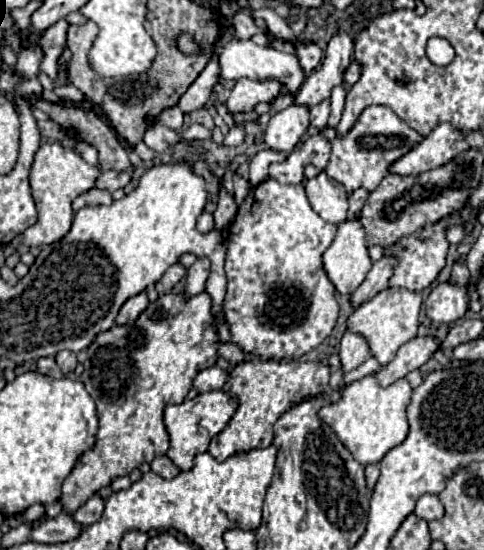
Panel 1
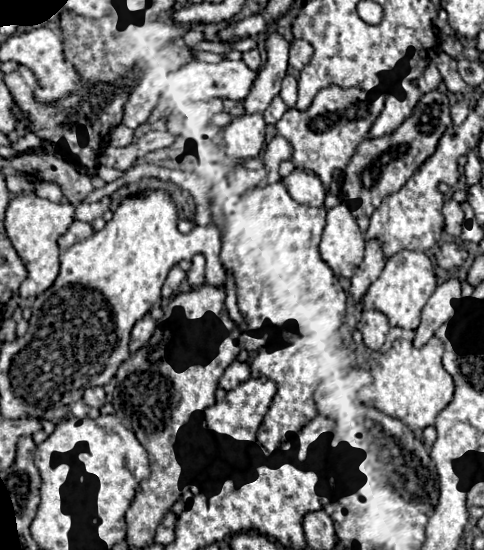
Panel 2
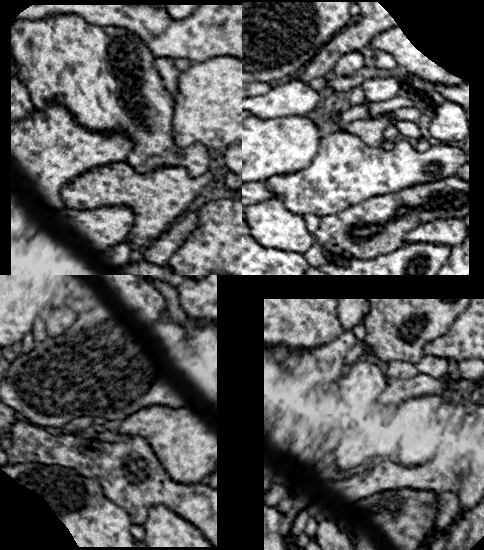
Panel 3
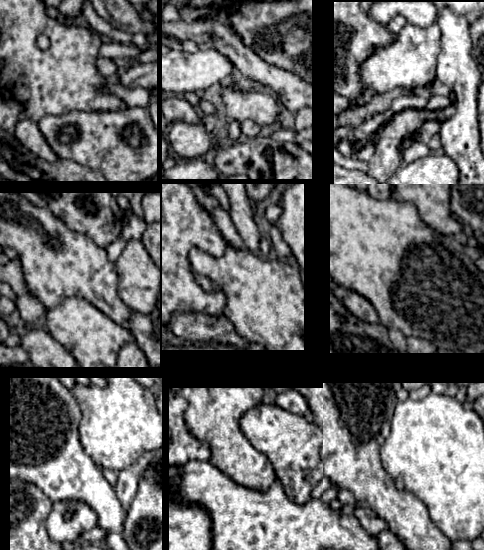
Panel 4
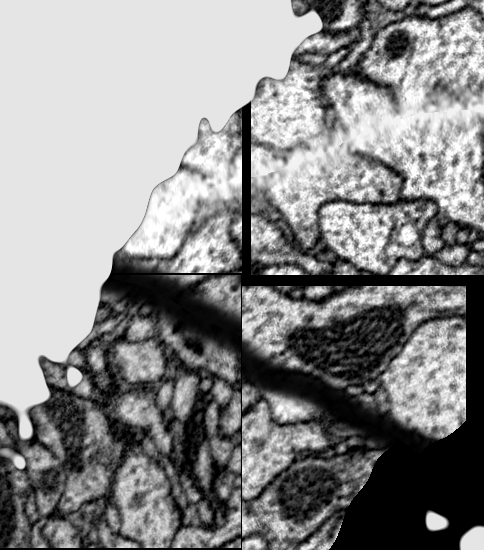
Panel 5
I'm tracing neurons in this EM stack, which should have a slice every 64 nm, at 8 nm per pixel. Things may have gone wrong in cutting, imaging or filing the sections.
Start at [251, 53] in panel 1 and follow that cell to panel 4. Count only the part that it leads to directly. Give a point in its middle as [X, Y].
[177, 72]

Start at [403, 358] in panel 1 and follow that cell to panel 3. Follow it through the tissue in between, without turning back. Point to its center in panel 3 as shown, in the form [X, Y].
[292, 98]

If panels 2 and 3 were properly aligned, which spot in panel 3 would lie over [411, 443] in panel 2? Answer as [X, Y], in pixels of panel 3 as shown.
[157, 79]

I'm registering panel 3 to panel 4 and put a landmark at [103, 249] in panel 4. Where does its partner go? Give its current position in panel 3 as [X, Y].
[322, 217]

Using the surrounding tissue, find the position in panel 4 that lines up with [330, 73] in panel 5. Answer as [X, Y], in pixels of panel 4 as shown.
[125, 475]

